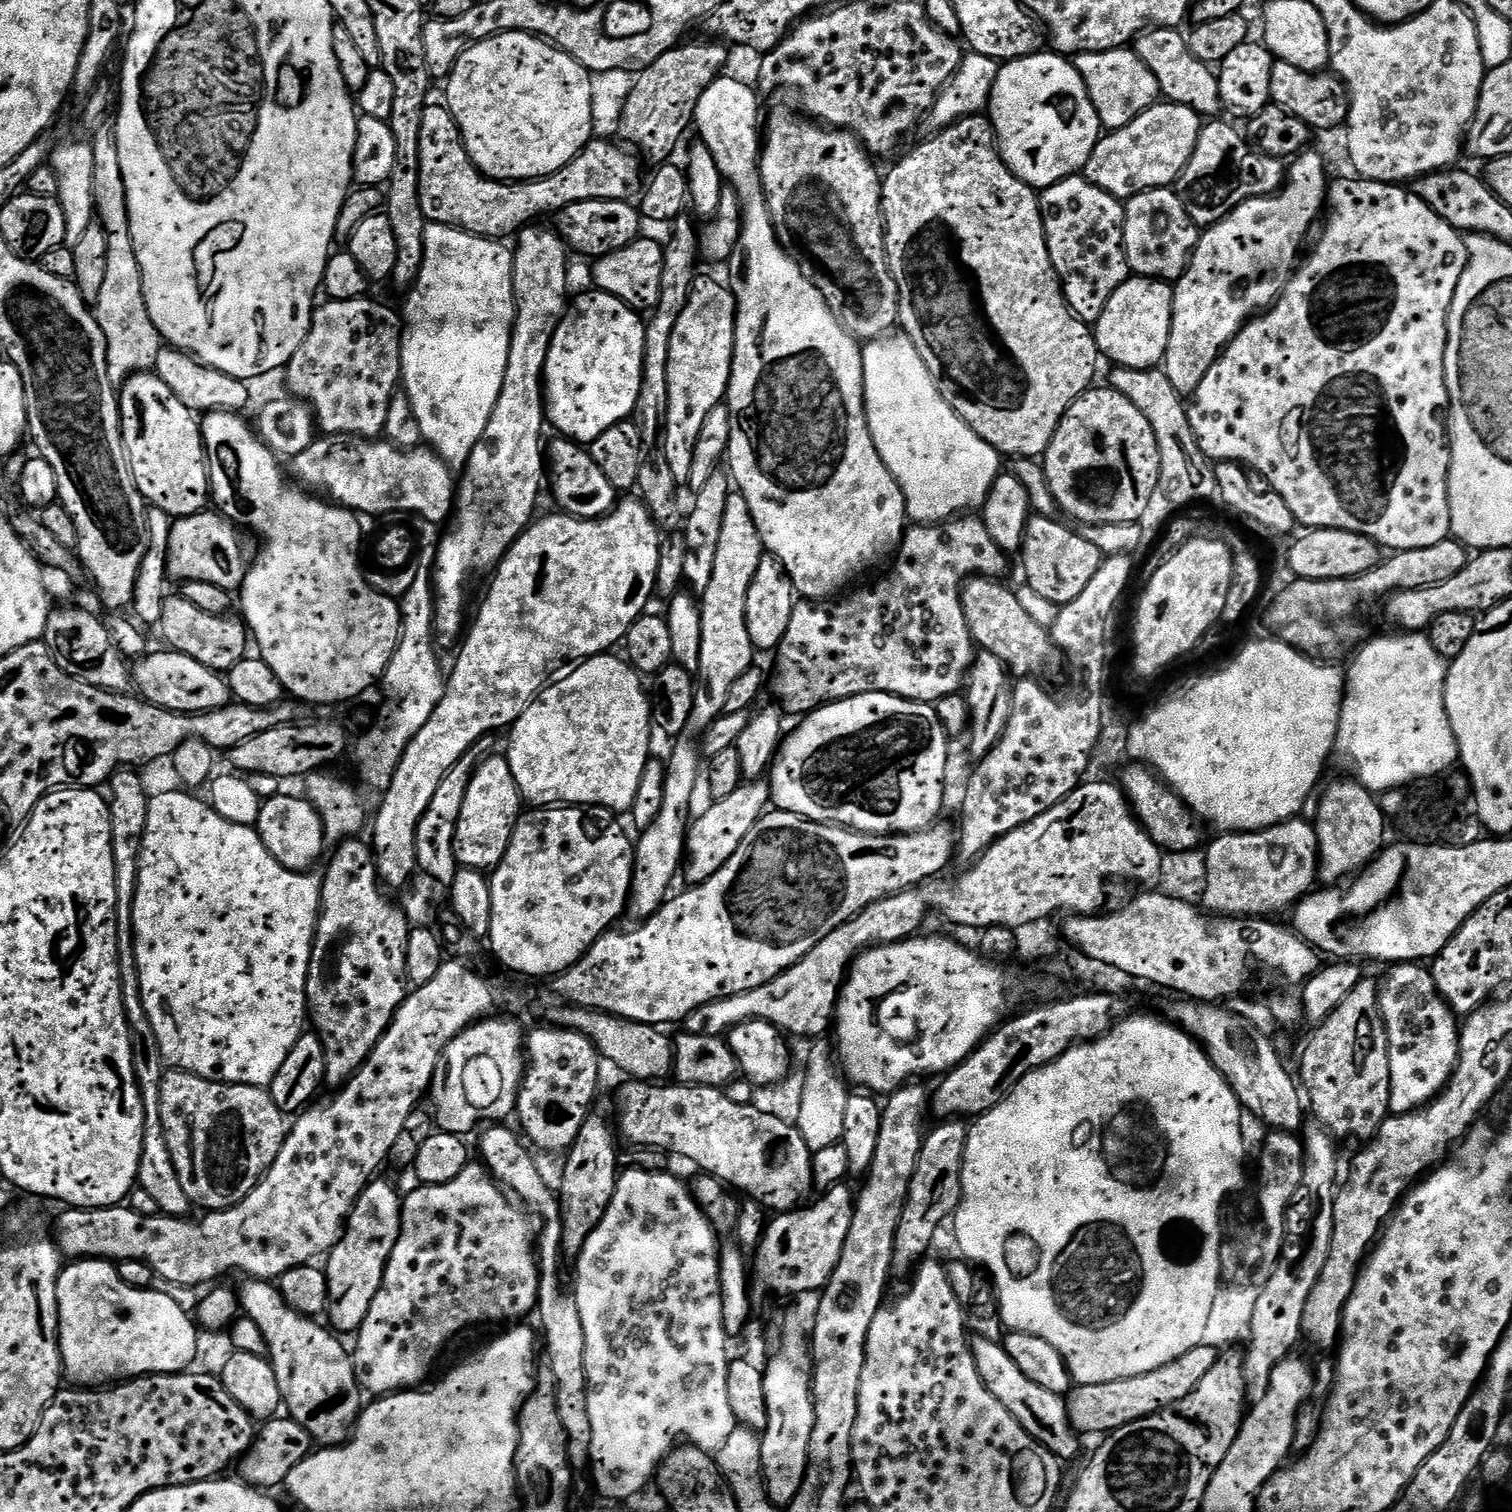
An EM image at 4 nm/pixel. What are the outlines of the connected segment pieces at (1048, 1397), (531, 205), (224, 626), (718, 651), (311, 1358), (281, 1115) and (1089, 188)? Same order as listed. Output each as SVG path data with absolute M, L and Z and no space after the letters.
M980 1336L971 1341L974 1362L978 1366L978 1374L998 1402L1014 1414L1014 1418L1021 1424L1028 1433L1031 1434L1038 1443L1044 1444L1061 1461L1072 1460L1080 1452L1080 1440L1075 1428L1072 1426L1072 1420L1068 1417L1068 1405L1065 1397L1058 1394L1052 1394L1050 1390L1044 1390L1038 1386L1038 1382L1030 1382L1022 1370L1018 1370L1017 1364L1006 1354L1003 1343L987 1340Z
M433 103L422 114L422 138L420 139L420 197L422 214L433 224L445 224L460 228L475 236L485 236L488 240L507 241L515 237L525 226L531 225L539 212L559 212L574 202L591 200L628 200L641 191L639 155L627 152L627 147L619 148L611 139L593 138L561 172L542 180L521 180L508 183L503 180L490 180L474 166L470 154L460 137L460 127L451 110L443 103Z
M172 594L164 601L158 631L164 635L168 643L165 645L169 649L186 654L218 673L227 674L250 652L249 629L243 619L235 620L234 617L232 614L215 616L206 610L198 610L198 606L194 606L194 602L190 602L183 594Z
M739 494L729 496L726 504L726 518L722 522L722 534L718 538L718 554L714 558L714 578L710 578L710 586L702 593L700 604L700 617L702 618L702 662L698 673L698 687L696 689L696 701L694 710L690 714L687 734L675 737L672 745L672 756L666 761L664 774L664 797L662 798L662 810L658 810L658 818L649 828L639 833L634 844L634 859L632 861L632 891L630 893L630 912L637 917L637 921L643 922L649 916L654 916L665 900L669 899L673 891L672 879L676 871L681 871L682 861L686 856L688 843L688 830L692 812L692 799L696 796L696 783L702 780L702 748L697 737L708 731L708 727L719 716L726 713L726 698L730 698L730 686L746 674L748 668L753 667L754 649L750 630L746 622L746 598L750 594L750 582L754 582L754 574L758 574L758 562L766 555L764 543L760 541L760 531L754 524L754 518L750 514L750 506L746 498Z
M251 1278L243 1282L238 1288L240 1307L268 1339L268 1356L276 1371L283 1403L292 1411L291 1419L299 1421L317 1445L345 1444L361 1418L362 1385L353 1357L340 1341L343 1339L327 1327L324 1329L319 1319L304 1316L292 1307L275 1283Z
M168 1070L165 1073L160 1076L160 1117L164 1123L164 1133L168 1138L172 1161L178 1170L178 1178L182 1182L182 1190L186 1190L188 1199L193 1205L201 1204L201 1209L219 1210L232 1208L238 1202L245 1200L260 1185L260 1180L265 1174L272 1169L273 1162L275 1162L282 1150L284 1139L288 1136L290 1124L289 1121L284 1121L287 1120L286 1113L276 1105L268 1088L255 1088L245 1084L221 1084L218 1080L207 1080L201 1076L195 1076L189 1072L181 1072L179 1070Z
M1080 174L1067 176L1062 182L1043 189L1039 198L1050 262L1054 262L1054 270L1060 285L1064 287L1066 302L1083 324L1095 325L1102 310L1106 310L1106 302L1110 302L1110 294L1114 294L1114 290L1118 290L1118 286L1122 286L1122 282L1126 282L1130 275L1124 253L1124 204Z

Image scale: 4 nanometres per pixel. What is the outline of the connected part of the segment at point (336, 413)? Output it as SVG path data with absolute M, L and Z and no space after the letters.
M368 296L353 300L325 299L313 311L312 325L306 342L298 346L298 354L288 364L288 388L293 397L312 405L321 433L329 436L362 436L376 438L385 431L392 400L402 384L402 350L404 349L404 325L399 311Z

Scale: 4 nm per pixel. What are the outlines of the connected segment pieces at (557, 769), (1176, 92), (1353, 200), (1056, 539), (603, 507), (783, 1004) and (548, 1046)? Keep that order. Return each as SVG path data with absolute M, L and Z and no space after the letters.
M601 654L599 656L590 656L587 660L577 663L575 667L571 669L573 670L572 673L569 674L569 676L561 675L559 679L560 681L555 684L555 682L549 683L547 687L545 687L544 691L540 693L539 696L537 696L534 703L532 703L531 706L529 706L526 711L523 712L523 714L520 715L520 717L517 718L516 723L512 725L510 729L510 735L512 735L512 741L508 744L508 752L506 751L506 759L508 764L512 768L512 773L514 774L514 778L516 779L516 785L520 787L520 794L521 797L525 801L529 800L529 805L532 806L589 806L588 804L597 804L600 808L613 808L616 812L624 812L627 813L632 807L634 806L634 798L638 798L638 786L642 782L642 774L646 770L646 766L650 762L650 753L652 751L652 733L654 731L654 716L652 720L652 708L654 712L654 704L652 701L652 704L650 701L648 701L648 692L646 689L644 689L645 681L642 679L641 673L637 672L635 668L632 667L631 664L628 663L627 659L621 658L620 660L616 656L612 656L616 654Z
M1149 28L1134 41L1134 50L1150 66L1150 74L1158 78L1160 95L1165 101L1190 106L1201 118L1216 118L1221 115L1220 82L1217 73L1190 54L1188 41L1183 31L1175 28Z
M1351 178L1352 180L1331 181L1326 197L1326 216L1328 212L1328 225L1324 228L1324 233L1320 236L1320 241L1316 244L1316 249L1308 257L1299 261L1298 267L1293 271L1288 285L1284 287L1284 293L1276 299L1276 303L1271 308L1251 317L1248 323L1241 328L1240 333L1229 342L1228 347L1220 353L1220 357L1206 370L1206 378L1198 386L1198 390L1190 398L1187 405L1190 426L1198 438L1198 446L1203 450L1204 455L1212 462L1231 462L1251 470L1253 473L1261 472L1268 479L1268 484L1275 495L1280 496L1290 506L1290 514L1294 514L1297 525L1305 529L1313 528L1337 528L1338 530L1350 530L1363 536L1368 536L1372 540L1379 542L1381 549L1391 550L1393 553L1405 552L1406 550L1422 550L1426 546L1438 546L1438 542L1449 539L1452 536L1452 519L1450 518L1450 498L1448 497L1448 471L1450 470L1450 458L1452 449L1448 442L1448 429L1445 417L1440 417L1440 411L1444 407L1449 407L1448 386L1446 384L1446 342L1448 341L1448 315L1450 306L1454 302L1454 290L1458 290L1458 282L1462 282L1462 274L1468 265L1468 245L1465 237L1457 232L1450 222L1438 218L1422 198L1418 198L1415 192L1407 187L1398 184L1383 184L1377 180L1366 180L1363 178Z
M1029 515L1028 525L1024 531L1022 557L1024 556L1024 576L1027 587L1038 594L1038 598L1046 598L1046 602L1063 606L1074 602L1094 574L1098 574L1102 554L1098 546L1086 542L1079 531L1071 532L1067 523L1059 524L1059 519L1050 516Z
M556 438L546 448L546 460L550 465L550 492L561 504L563 511L570 516L578 516L581 520L598 520L608 515L618 503L618 490L606 478L606 474L598 462L592 457L585 445L567 438Z
M909 890L907 892L895 892L887 896L885 900L876 900L864 908L854 917L847 920L842 927L826 934L814 950L810 950L796 964L792 964L782 974L778 974L770 982L758 986L754 990L746 990L742 994L723 996L720 1000L710 1002L688 1015L687 1023L703 1036L721 1036L728 1034L737 1024L747 1020L768 1020L785 1033L793 1032L796 1036L820 1036L824 1031L831 1029L836 1015L836 1005L840 1003L840 990L844 986L845 979L850 971L850 965L856 959L858 953L866 948L882 944L896 944L899 940L909 939L921 931L920 923L928 916L928 896L924 890Z
M559 1026L536 1027L540 1028L526 1036L526 1056L530 1063L520 1086L518 1117L524 1122L523 1131L540 1147L548 1154L560 1154L580 1138L585 1118L591 1113L602 1058L587 1033Z

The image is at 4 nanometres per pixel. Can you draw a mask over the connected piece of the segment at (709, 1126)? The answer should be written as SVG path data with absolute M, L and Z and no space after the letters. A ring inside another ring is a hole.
M628 1082L621 1090L618 1132L623 1139L625 1136L640 1150L677 1152L693 1160L707 1175L745 1190L753 1201L762 1202L765 1209L772 1208L777 1213L793 1211L804 1194L813 1189L814 1153L797 1125L752 1103L736 1103L720 1088L668 1083ZM782 1141L784 1157L770 1157L774 1146Z

